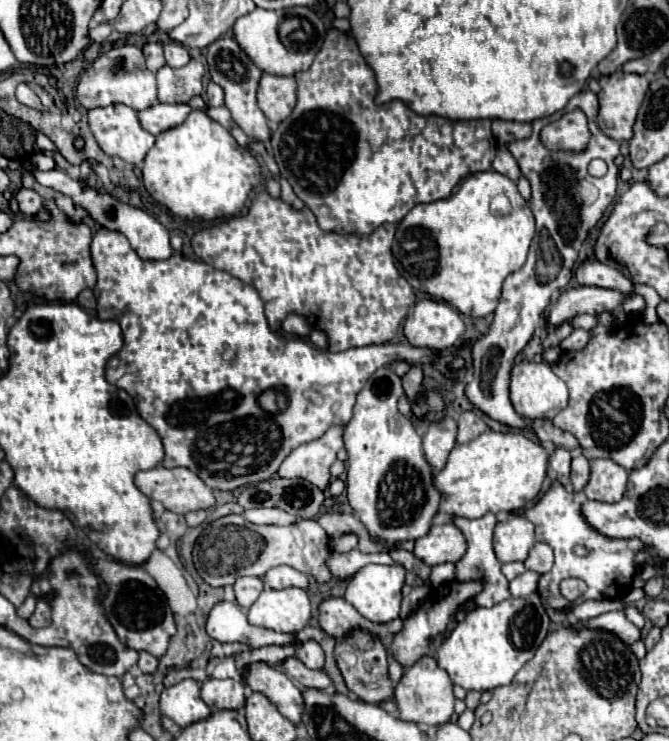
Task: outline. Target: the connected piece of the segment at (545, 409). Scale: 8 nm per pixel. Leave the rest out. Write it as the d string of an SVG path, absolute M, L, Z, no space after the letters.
M522 361L514 365L510 377L510 401L518 415L526 419L554 419L568 405L568 389L566 383L554 375L550 365Z

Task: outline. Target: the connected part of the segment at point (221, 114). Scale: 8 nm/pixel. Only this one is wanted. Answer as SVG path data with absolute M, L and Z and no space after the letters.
M208 107L208 109L204 109L204 111L206 111L208 117L212 117L212 119L218 121L218 123L222 123L226 129L230 129L230 127L234 125L234 121L232 121L232 117L230 117L230 111L228 111L226 107L218 107L218 109Z

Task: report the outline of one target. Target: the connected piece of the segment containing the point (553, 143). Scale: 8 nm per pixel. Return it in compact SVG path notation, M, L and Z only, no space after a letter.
M578 109L562 115L560 119L542 129L540 139L548 149L584 149L590 139L586 115Z

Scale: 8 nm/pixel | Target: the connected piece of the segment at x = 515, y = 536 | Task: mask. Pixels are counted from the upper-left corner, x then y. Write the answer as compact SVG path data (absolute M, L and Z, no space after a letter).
M508 513L494 529L494 551L500 563L524 561L534 543L534 525L518 513Z

